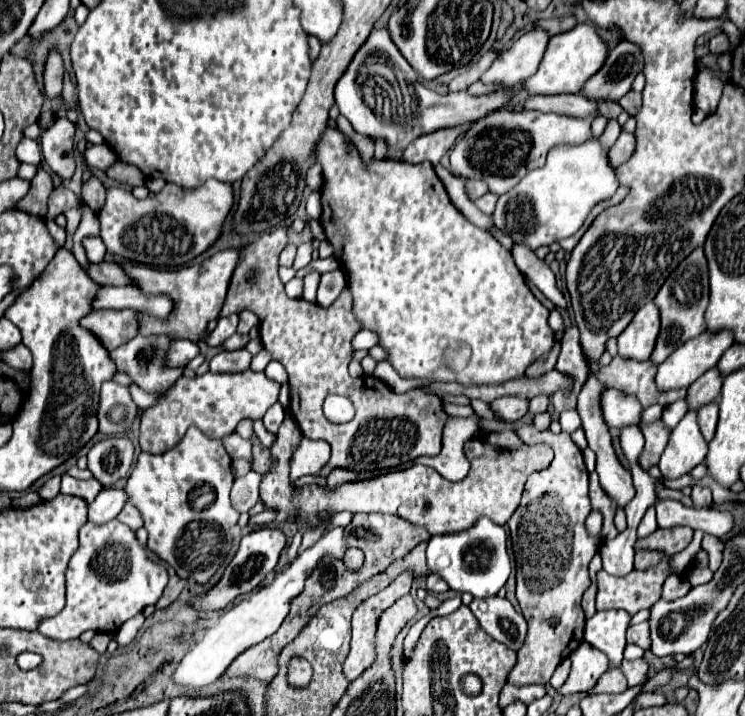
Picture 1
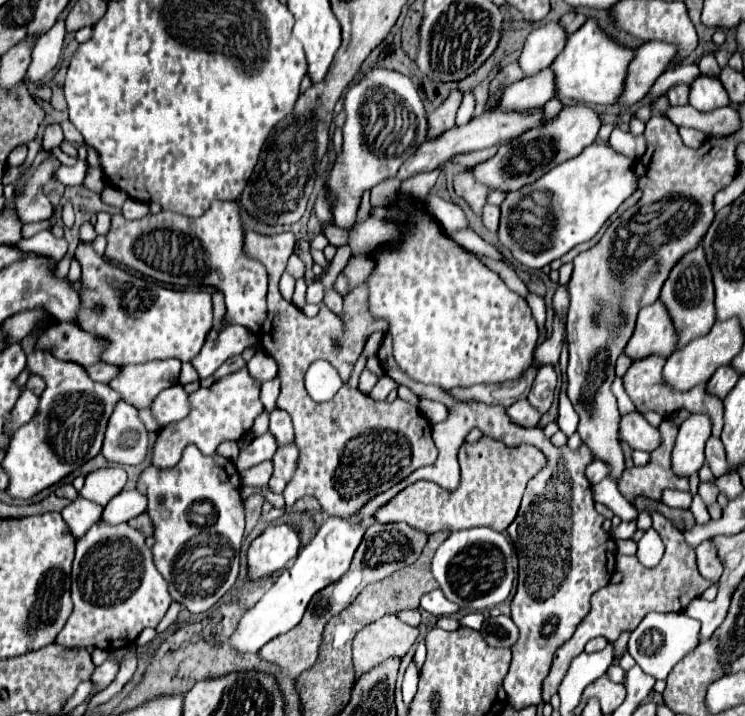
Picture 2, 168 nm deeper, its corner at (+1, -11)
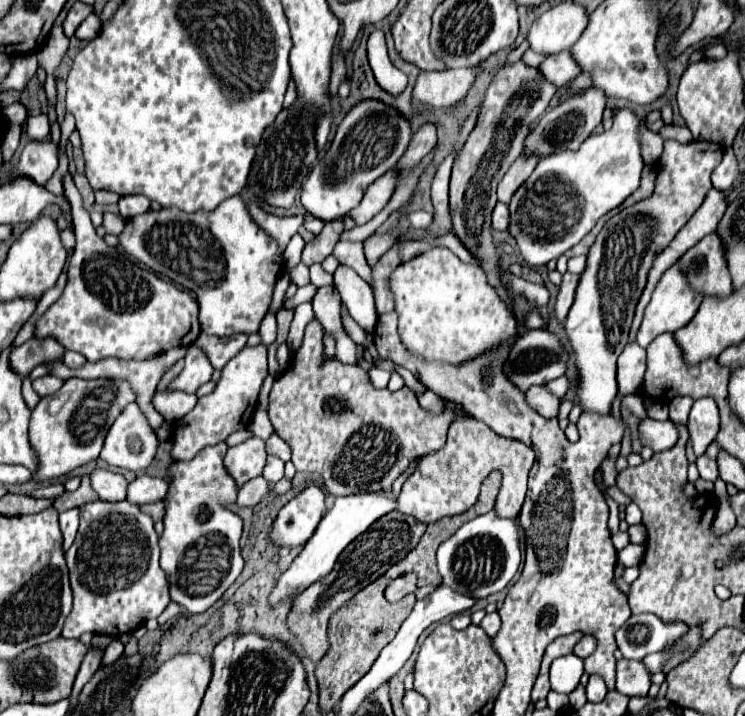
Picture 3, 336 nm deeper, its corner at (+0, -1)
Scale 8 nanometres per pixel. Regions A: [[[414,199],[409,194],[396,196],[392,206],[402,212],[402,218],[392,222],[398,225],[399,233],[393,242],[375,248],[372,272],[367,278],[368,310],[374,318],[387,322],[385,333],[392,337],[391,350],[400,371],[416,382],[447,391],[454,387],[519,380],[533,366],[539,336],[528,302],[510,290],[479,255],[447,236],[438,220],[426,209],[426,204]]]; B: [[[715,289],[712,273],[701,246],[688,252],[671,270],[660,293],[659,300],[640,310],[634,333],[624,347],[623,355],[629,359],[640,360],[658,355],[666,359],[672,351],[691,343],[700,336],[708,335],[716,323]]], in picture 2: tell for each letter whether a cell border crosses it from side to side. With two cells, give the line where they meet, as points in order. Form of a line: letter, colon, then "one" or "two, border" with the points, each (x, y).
A: one
B: two, border (659, 298), (659, 302), (665, 308), (675, 328), (675, 349)

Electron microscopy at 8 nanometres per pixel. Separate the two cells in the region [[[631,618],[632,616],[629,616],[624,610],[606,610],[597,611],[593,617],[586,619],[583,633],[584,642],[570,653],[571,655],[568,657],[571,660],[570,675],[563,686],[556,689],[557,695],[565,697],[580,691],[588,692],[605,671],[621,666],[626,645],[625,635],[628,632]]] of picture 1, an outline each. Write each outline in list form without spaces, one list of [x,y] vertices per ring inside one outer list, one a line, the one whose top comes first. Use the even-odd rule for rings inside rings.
[[[606,610],[597,611],[593,617],[586,619],[583,639],[588,645],[598,649],[605,653],[605,656],[609,658],[610,668],[619,668],[621,666],[622,659],[624,659],[624,649],[626,645],[626,632],[628,632],[628,624],[630,623],[632,616],[624,610]]]
[[[587,642],[581,643],[570,654],[568,657],[571,660],[570,675],[563,686],[556,689],[557,695],[561,697],[580,691],[588,692],[596,684],[597,679],[611,669],[609,658],[605,653],[594,649]]]

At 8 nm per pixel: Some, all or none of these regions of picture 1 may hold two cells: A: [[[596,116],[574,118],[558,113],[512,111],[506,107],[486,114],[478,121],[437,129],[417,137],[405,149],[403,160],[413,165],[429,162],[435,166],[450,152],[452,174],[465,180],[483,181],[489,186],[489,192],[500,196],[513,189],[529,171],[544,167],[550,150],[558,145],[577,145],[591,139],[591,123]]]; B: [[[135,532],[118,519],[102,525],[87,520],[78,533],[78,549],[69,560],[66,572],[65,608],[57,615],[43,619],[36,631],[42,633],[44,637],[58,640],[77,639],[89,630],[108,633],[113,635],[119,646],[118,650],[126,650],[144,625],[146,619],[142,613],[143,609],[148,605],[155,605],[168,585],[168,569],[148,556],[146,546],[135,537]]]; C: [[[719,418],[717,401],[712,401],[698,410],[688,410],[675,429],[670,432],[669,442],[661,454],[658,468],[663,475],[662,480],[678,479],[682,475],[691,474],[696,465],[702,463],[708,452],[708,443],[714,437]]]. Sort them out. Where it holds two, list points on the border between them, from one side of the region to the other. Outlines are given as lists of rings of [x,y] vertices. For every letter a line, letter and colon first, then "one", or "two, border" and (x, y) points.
A: two, border (472, 122), (454, 142), (449, 149), (450, 151)
B: two, border (141, 612), (139, 611), (130, 617), (113, 635)
C: two, border (698, 410), (697, 424), (707, 443)

